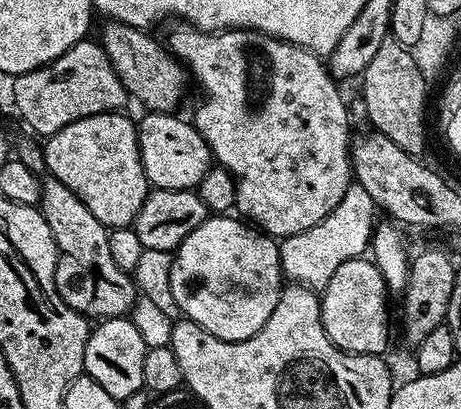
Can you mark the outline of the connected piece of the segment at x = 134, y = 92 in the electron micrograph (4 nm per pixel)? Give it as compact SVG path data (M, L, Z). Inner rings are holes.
M110 20L106 22L100 43L107 52L111 66L122 80L129 97L138 100L151 113L171 113L186 92L187 69L178 58L147 31L136 26Z

